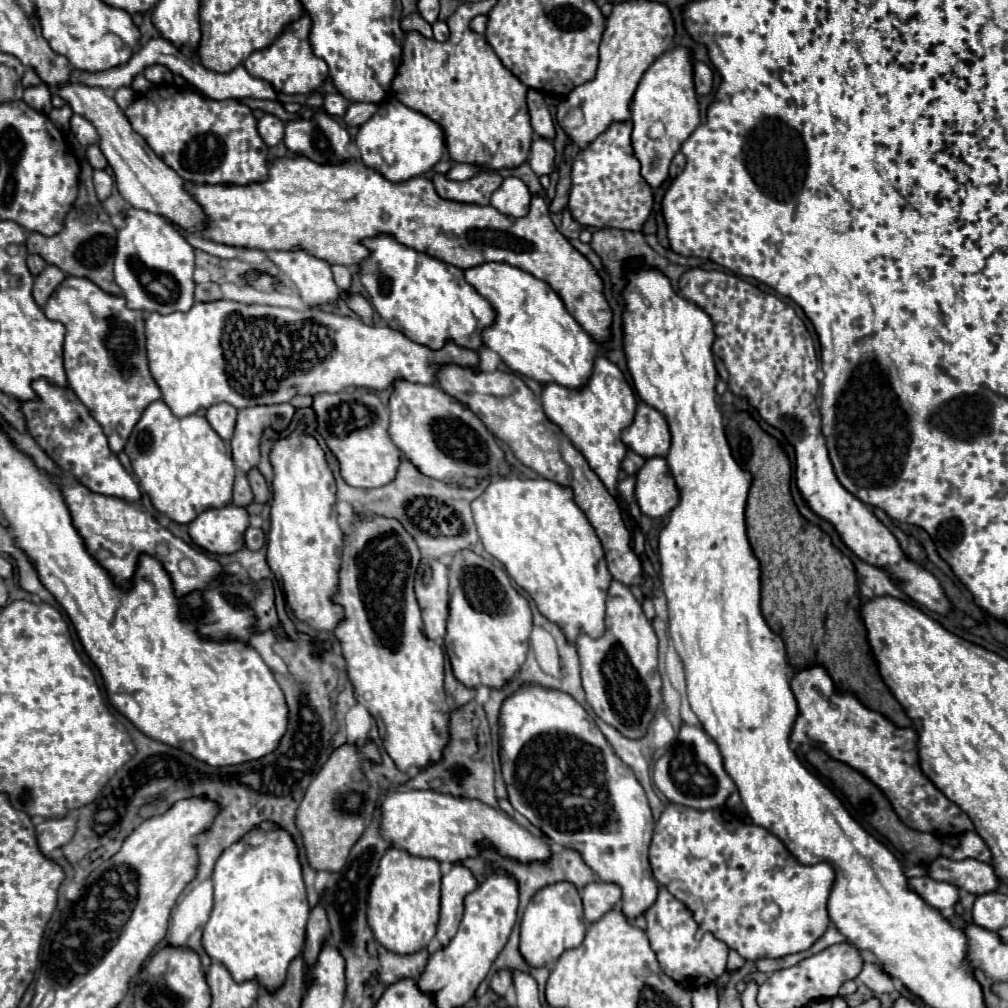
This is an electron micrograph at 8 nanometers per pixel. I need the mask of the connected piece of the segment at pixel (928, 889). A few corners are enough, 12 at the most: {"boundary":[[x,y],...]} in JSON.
{"boundary":[[929,876],[909,878],[909,886],[933,908],[959,902],[959,888]]}

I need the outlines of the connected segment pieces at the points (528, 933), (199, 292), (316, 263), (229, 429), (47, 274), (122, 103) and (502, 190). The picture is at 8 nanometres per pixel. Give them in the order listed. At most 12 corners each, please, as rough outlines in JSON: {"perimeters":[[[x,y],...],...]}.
{"perimeters":[[[569,882],[531,898],[519,952],[549,968],[587,932]],[[215,282],[195,286],[197,302],[223,298]],[[265,250],[307,306],[335,302],[325,260],[307,250]],[[231,404],[207,408],[205,418],[223,440],[235,428],[237,410]],[[45,266],[35,278],[33,298],[45,306],[65,274],[57,266]],[[125,86],[117,90],[115,102],[121,110],[133,102],[133,90]],[[505,178],[491,206],[505,216],[527,214],[531,192],[519,178]]]}

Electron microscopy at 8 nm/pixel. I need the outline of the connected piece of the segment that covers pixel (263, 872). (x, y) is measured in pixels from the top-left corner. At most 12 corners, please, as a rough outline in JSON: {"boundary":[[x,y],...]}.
{"boundary":[[261,822],[225,852],[201,944],[281,986],[309,902],[299,848]]}

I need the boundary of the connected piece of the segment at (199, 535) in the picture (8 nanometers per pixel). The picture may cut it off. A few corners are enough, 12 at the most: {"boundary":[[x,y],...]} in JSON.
{"boundary":[[245,508],[201,512],[187,528],[211,554],[243,548]]}

